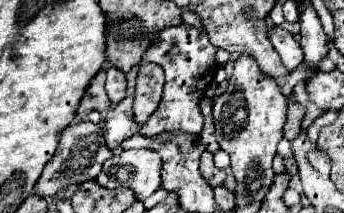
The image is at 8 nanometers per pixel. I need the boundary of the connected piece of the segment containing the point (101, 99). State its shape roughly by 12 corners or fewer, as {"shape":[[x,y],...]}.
{"shape":[[105,71],[93,79],[81,99],[77,119],[113,107],[105,93]]}

